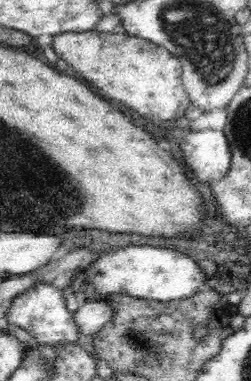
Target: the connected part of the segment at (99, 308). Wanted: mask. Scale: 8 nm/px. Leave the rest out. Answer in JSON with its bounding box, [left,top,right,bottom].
[73,301,114,336]

